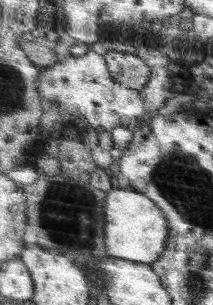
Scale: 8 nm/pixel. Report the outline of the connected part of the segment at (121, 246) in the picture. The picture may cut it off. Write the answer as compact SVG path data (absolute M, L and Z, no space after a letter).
M132 187L108 192L106 215L106 244L112 257L152 264L160 260L169 244L172 225L161 206L149 195Z

